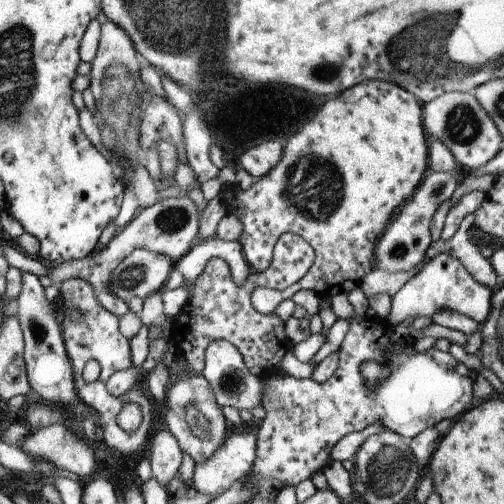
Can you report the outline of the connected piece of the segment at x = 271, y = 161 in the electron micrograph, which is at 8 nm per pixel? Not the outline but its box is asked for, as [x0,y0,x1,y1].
[241,142,283,180]

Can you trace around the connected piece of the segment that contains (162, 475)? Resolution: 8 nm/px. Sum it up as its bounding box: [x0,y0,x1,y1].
[151,430,183,488]

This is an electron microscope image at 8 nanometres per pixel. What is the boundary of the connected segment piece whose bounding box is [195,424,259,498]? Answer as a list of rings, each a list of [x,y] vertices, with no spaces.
[[[243,424],[243,426],[231,428],[231,434],[227,436],[225,444],[219,446],[215,456],[211,456],[211,460],[207,460],[205,464],[195,464],[195,492],[219,498],[223,492],[235,488],[235,484],[241,478],[249,476],[259,450],[259,438],[257,438],[259,432],[253,432],[251,428],[255,428],[255,424]]]

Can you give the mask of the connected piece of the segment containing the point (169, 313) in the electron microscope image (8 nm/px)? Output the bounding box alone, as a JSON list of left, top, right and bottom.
[161,238,251,320]

